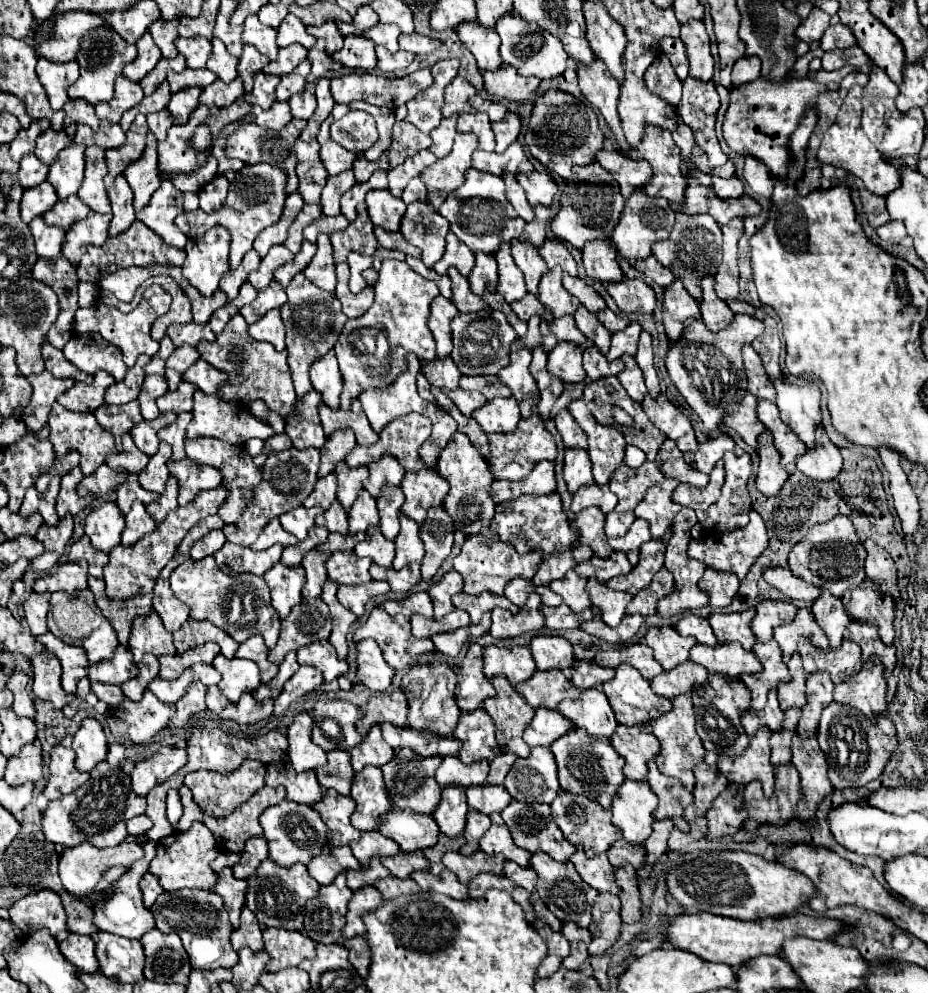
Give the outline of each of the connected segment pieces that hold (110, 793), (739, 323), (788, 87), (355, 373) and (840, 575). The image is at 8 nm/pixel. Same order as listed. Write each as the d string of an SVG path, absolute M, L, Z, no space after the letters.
M101 761L91 769L91 779L81 785L81 789L75 789L57 801L49 801L41 825L45 839L63 847L75 847L83 841L89 841L95 847L115 847L129 835L127 821L143 813L145 799L133 793L131 777L121 767L111 767L107 761Z
M735 313L733 323L721 333L709 331L701 319L687 319L679 341L669 347L665 357L669 377L689 407L701 417L707 431L713 431L725 413L733 413L733 409L737 409L737 401L745 395L747 381L741 365L741 345L747 341L751 343L763 333L763 329L765 325L759 319L741 313Z
M809 77L785 81L779 85L767 83L765 79L755 79L739 85L737 89L731 89L731 103L723 121L723 137L731 151L753 155L755 159L763 161L773 175L785 177L791 163L787 141L789 135L797 129L805 109L815 107L821 119L819 125L829 129L829 125L835 121L839 105L841 97L837 97L837 93L829 91L823 83L811 81Z
M383 261L379 281L375 283L375 301L365 315L349 319L335 343L335 355L343 377L341 409L351 407L351 399L359 397L361 389L385 387L405 371L405 355L413 351L421 361L435 359L435 341L427 329L429 305L439 295L433 281L417 275L405 261Z
M837 515L827 523L813 525L789 553L789 569L797 573L797 577L811 585L817 585L819 589L827 589L835 597L841 597L847 589L859 587L863 583L863 563L865 547L861 545L851 519L845 515Z

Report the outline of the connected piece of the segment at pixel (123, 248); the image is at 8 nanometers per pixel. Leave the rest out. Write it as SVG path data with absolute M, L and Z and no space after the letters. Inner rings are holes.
M135 221L127 231L119 233L117 237L109 237L109 241L105 241L105 245L101 247L87 247L87 253L83 255L83 259L77 265L77 275L81 281L99 281L101 277L105 277L107 273L121 269L121 267L131 267L131 265L151 265L151 263L173 263L173 265L181 265L181 261L185 261L185 249L177 249L167 245L157 233L153 233L145 223Z

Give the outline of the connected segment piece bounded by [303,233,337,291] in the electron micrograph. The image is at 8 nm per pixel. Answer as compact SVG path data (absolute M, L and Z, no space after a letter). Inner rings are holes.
M319 233L317 237L317 253L311 259L311 263L305 267L305 277L317 285L323 291L333 291L335 281L335 263L333 263L333 249L331 249L331 241L329 235Z

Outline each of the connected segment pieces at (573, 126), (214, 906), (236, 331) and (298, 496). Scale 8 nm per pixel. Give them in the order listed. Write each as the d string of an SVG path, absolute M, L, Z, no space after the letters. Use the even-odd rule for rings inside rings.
M549 89L543 95L539 95L533 103L529 127L525 133L525 143L535 161L539 161L549 171L567 179L571 175L573 165L583 165L593 161L595 153L601 149L603 143L601 133L603 131L597 125L597 113L589 105L585 105L583 101L575 99L565 91Z
M179 889L171 893L163 891L157 897L157 901L151 905L151 913L155 917L155 927L159 931L177 933L181 937L193 969L213 971L219 967L233 967L239 961L237 951L233 951L229 943L229 935L233 927L225 913L223 901L221 897L217 897L217 893L205 889Z
M235 315L225 325L221 335L217 335L217 339L213 343L209 343L205 339L199 341L197 349L201 353L201 359L205 359L209 365L215 365L221 371L227 371L229 377L235 377L239 373L247 377L247 381L239 387L223 385L221 387L221 399L223 401L247 407L249 401L263 399L271 411L277 411L283 417L287 417L289 411L293 411L293 403L295 403L297 395L295 395L295 389L293 389L293 379L291 379L291 373L289 373L289 365L287 365L287 351L279 353L269 343L253 341L247 333L247 321L243 319L243 315Z
M287 449L287 451L273 451L269 453L265 465L263 465L263 479L257 483L253 489L253 499L247 505L247 509L241 513L241 517L223 527L223 533L227 541L251 547L251 543L259 537L261 529L275 517L299 507L313 491L315 481L317 481L317 467L319 467L319 451L317 449Z

